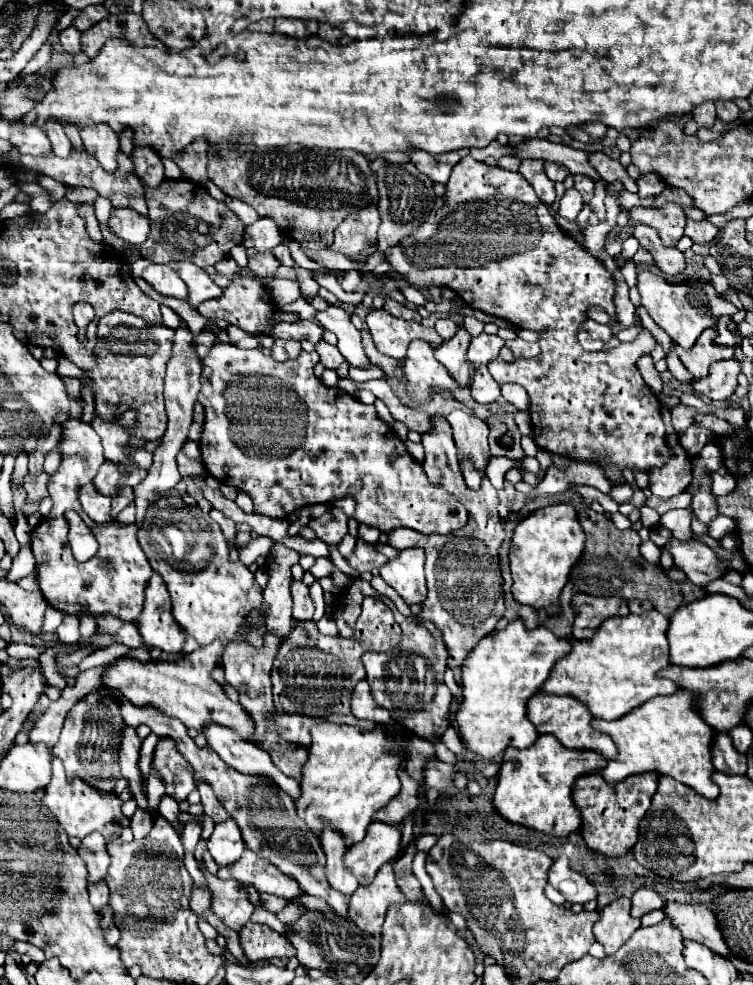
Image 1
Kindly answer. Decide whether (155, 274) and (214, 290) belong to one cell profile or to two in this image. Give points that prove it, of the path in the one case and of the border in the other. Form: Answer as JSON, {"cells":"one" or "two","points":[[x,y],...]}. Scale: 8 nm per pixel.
{"cells":"two","points":[[170,264],[170,267],[178,272],[182,281],[189,287],[188,301]]}

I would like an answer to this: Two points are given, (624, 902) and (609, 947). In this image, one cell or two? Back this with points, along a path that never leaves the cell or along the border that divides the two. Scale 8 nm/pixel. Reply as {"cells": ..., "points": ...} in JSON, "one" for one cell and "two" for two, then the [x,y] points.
{"cells":"one","points":[[621,925]]}

